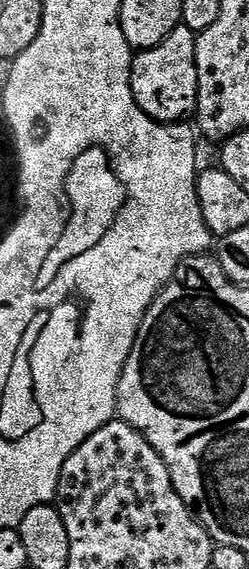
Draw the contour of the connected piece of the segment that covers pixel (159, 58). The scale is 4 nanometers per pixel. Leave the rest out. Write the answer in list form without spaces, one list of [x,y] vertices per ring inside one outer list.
[[[183,26],[176,28],[158,46],[135,53],[132,61],[132,89],[136,105],[150,117],[169,126],[193,115],[198,102],[197,33]]]

